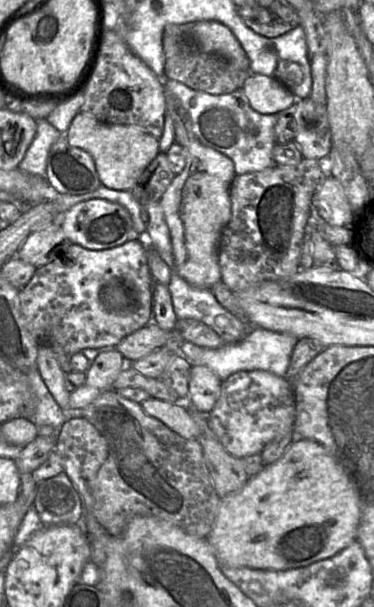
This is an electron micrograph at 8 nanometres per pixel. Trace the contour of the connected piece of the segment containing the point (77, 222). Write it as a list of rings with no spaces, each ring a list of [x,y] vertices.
[[[90,199],[77,203],[65,212],[60,226],[70,243],[90,250],[110,249],[139,237],[128,210],[105,199]]]

